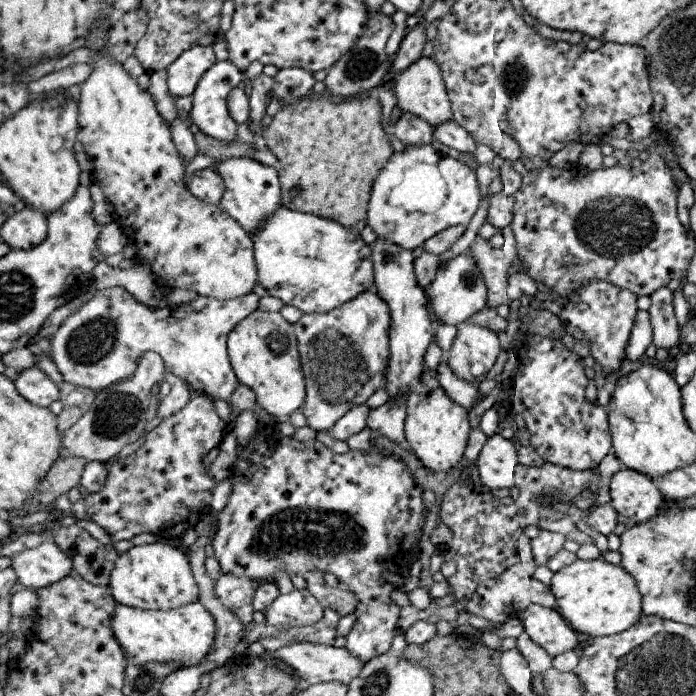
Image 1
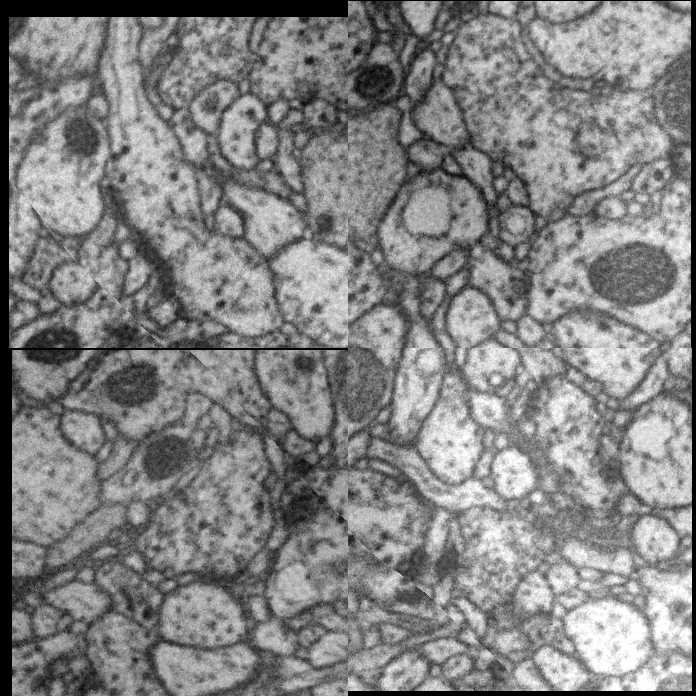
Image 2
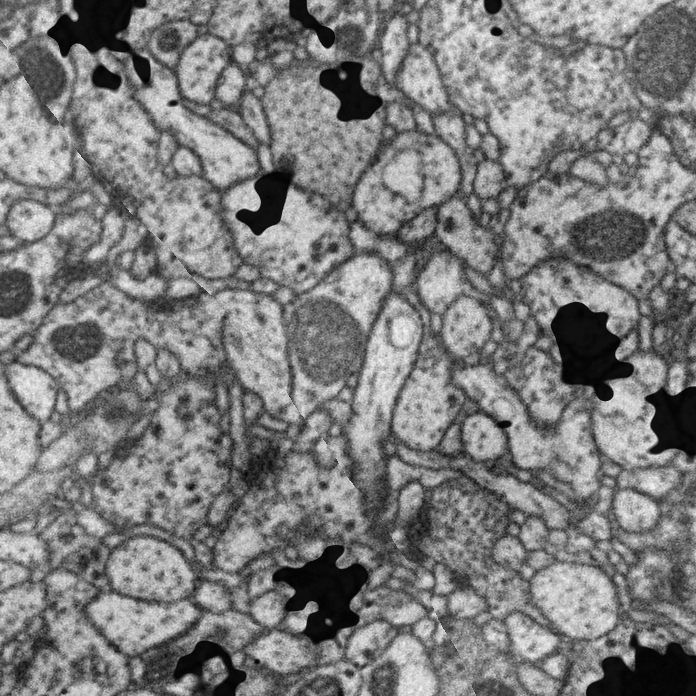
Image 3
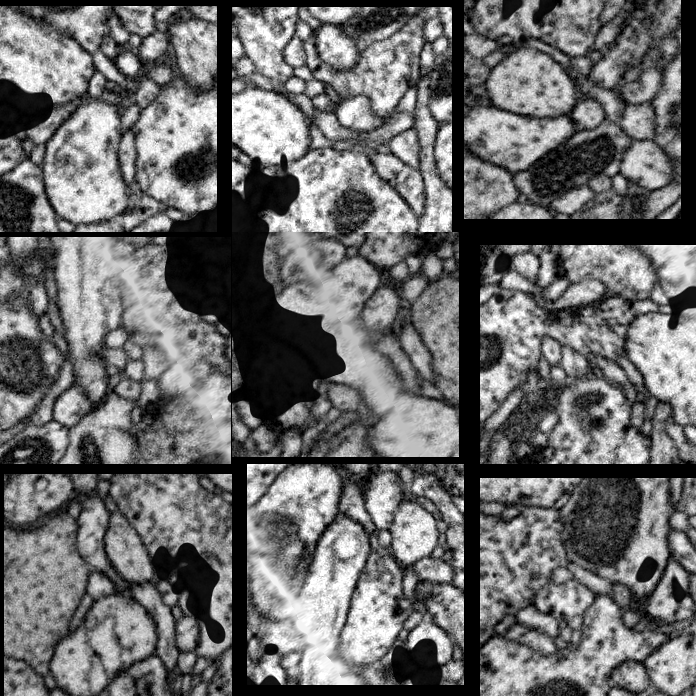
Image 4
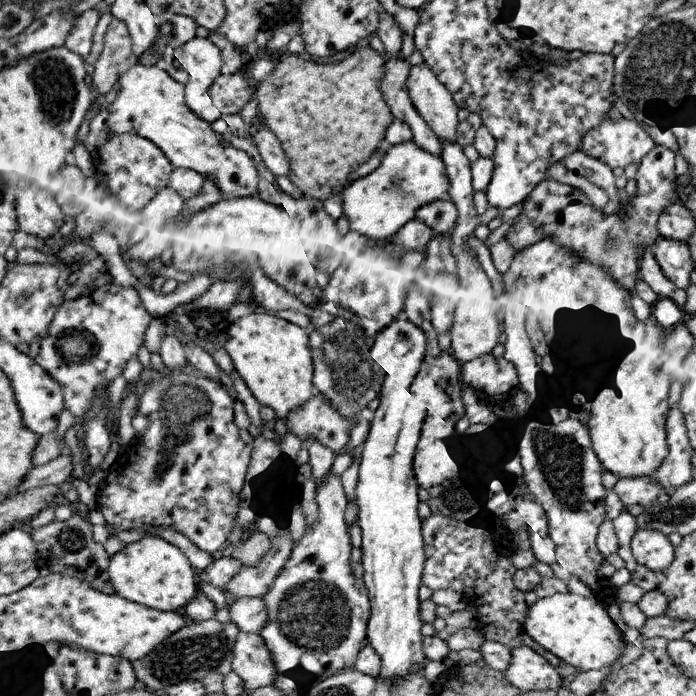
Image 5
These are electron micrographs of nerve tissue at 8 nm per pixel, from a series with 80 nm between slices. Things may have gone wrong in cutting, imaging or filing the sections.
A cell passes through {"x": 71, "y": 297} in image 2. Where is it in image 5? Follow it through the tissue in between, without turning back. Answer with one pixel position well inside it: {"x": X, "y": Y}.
{"x": 38, "y": 215}

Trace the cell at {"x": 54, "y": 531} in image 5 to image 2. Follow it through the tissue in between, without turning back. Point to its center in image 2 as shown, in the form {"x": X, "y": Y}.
{"x": 133, "y": 597}

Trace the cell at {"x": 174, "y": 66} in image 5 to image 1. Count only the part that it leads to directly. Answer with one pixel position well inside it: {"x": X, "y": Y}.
{"x": 184, "y": 76}

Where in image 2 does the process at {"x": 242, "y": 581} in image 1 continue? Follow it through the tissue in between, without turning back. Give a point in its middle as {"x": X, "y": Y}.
{"x": 275, "y": 636}

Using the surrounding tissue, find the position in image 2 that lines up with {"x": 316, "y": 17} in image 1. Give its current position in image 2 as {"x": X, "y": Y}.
{"x": 344, "y": 52}

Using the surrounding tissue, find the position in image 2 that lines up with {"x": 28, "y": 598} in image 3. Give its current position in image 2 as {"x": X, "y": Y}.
{"x": 74, "y": 643}

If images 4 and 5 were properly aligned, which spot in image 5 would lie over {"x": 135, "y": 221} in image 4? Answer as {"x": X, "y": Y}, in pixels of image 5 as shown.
{"x": 684, "y": 480}

